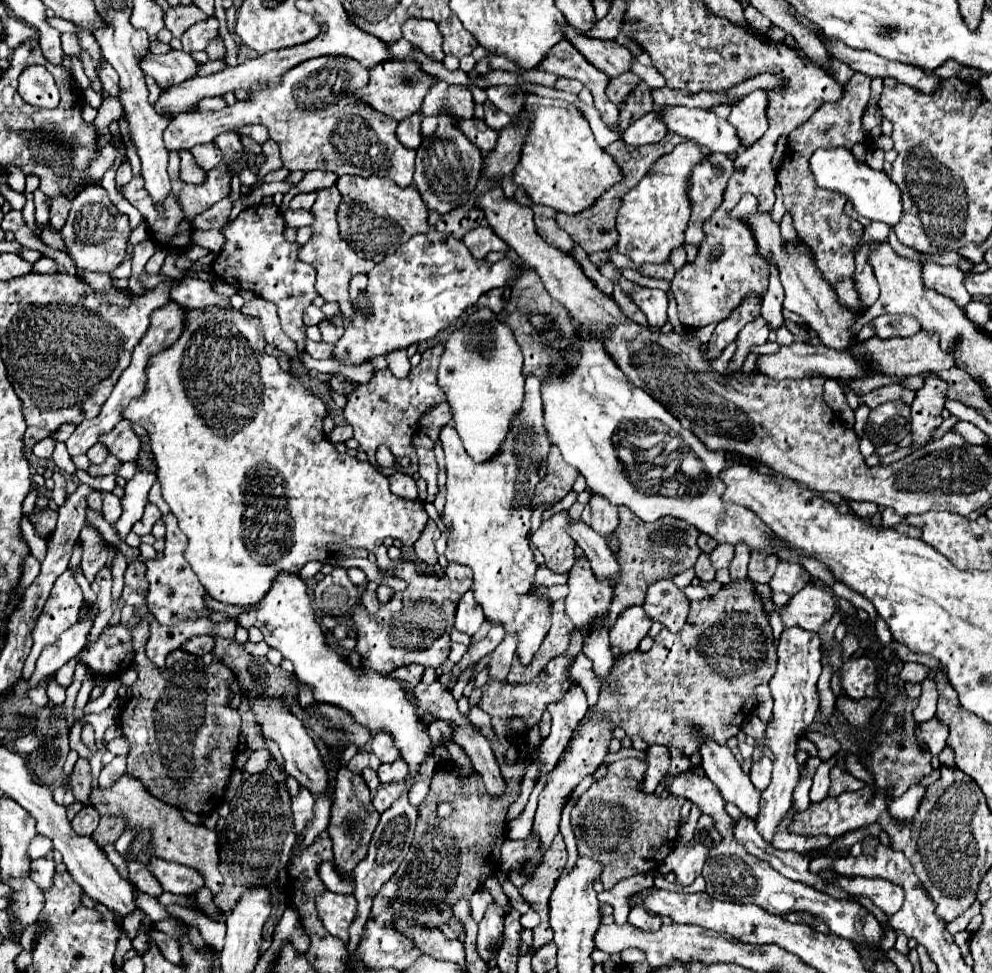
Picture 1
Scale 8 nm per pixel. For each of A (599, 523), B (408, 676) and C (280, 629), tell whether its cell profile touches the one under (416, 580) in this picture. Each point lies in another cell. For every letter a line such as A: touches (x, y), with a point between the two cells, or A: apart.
A: apart
B: touches (408, 665)
C: touches (375, 671)

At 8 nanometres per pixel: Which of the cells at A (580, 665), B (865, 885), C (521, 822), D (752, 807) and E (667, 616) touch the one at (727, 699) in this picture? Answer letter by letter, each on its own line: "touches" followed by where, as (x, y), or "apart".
A: touches (598, 696)
B: apart
C: touches (538, 800)
D: touches (714, 741)
E: touches (682, 625)

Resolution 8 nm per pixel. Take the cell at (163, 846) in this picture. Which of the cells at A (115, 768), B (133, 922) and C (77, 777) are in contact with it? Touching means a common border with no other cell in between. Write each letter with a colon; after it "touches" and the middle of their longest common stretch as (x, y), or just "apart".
A: touches (113, 782)
B: apart
C: touches (90, 799)

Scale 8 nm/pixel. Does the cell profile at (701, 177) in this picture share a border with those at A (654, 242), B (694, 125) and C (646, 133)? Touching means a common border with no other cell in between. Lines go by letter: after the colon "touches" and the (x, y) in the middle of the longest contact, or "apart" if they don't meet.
A: touches (688, 197)
B: touches (719, 152)
C: apart

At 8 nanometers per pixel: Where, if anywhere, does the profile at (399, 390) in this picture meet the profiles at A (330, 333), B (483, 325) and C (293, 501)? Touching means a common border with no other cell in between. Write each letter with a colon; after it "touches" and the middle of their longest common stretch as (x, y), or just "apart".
A: apart
B: touches (436, 374)
C: touches (377, 468)

